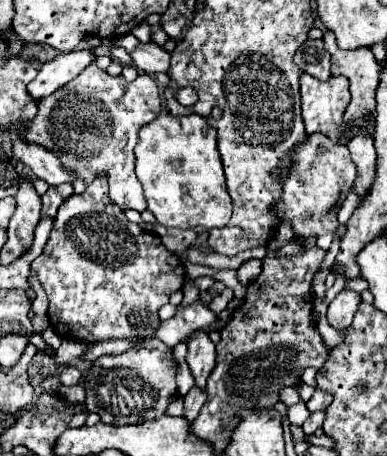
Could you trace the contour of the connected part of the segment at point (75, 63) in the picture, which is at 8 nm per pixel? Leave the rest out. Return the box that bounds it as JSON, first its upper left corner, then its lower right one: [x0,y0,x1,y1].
[30,48,96,98]

